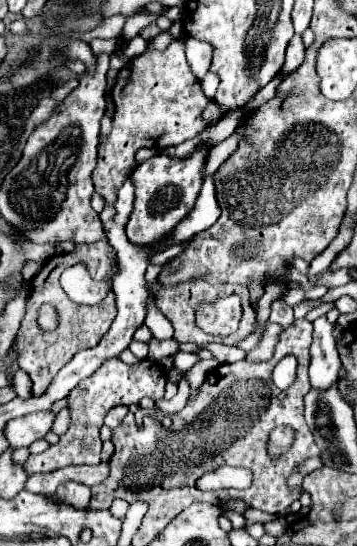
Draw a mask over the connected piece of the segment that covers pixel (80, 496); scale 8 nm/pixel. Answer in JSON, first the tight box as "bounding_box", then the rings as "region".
{"bounding_box":[56,481,90,507],"region":[[[68,481],[58,487],[56,497],[62,499],[62,503],[70,503],[72,507],[88,507],[90,501],[90,487],[84,487],[80,483]]]}

